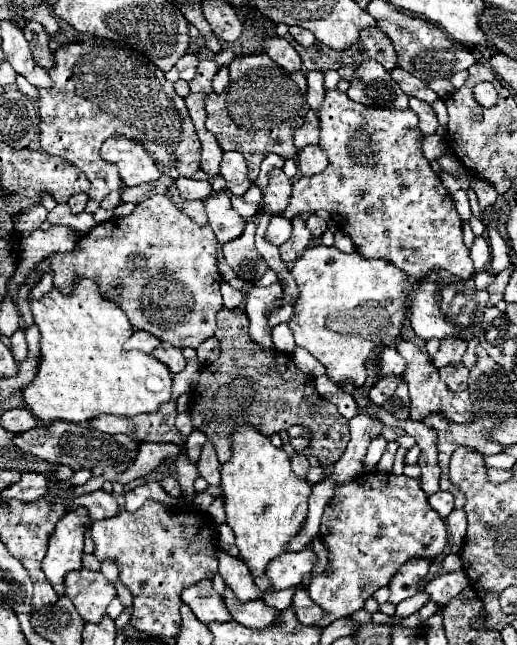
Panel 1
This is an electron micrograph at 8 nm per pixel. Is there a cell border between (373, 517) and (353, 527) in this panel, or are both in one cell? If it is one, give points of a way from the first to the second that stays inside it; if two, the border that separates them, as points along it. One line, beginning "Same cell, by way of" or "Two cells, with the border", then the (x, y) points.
Same cell, by way of (364, 523)

